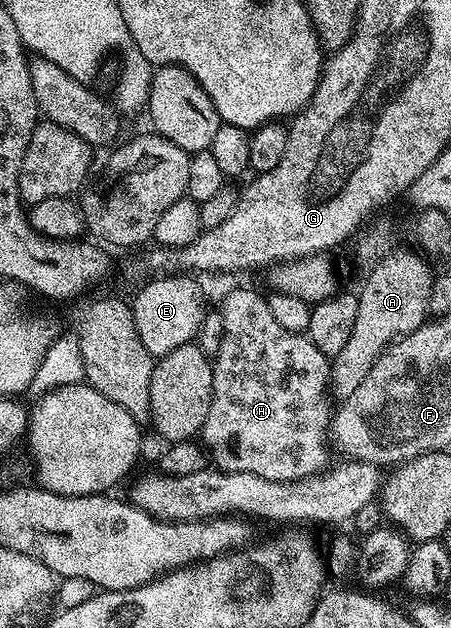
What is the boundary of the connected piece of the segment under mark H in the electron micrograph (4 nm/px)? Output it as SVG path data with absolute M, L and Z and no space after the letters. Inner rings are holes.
M233 290L219 303L223 316L223 340L213 362L211 408L199 438L207 447L212 465L226 474L249 472L263 480L295 482L320 475L330 465L331 359L319 352L319 348L315 348L305 334L292 334L283 328L283 324L278 324L275 316L271 316L271 308L267 308L265 300L264 293Z

